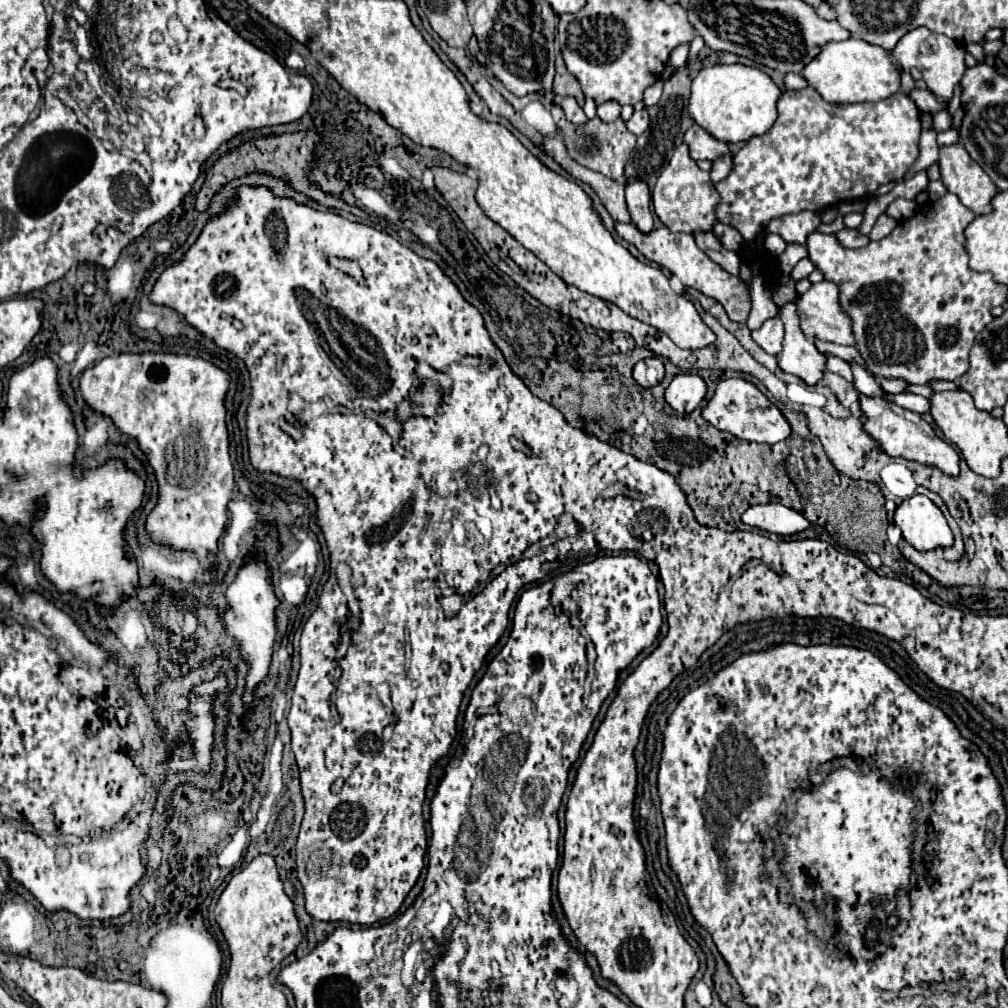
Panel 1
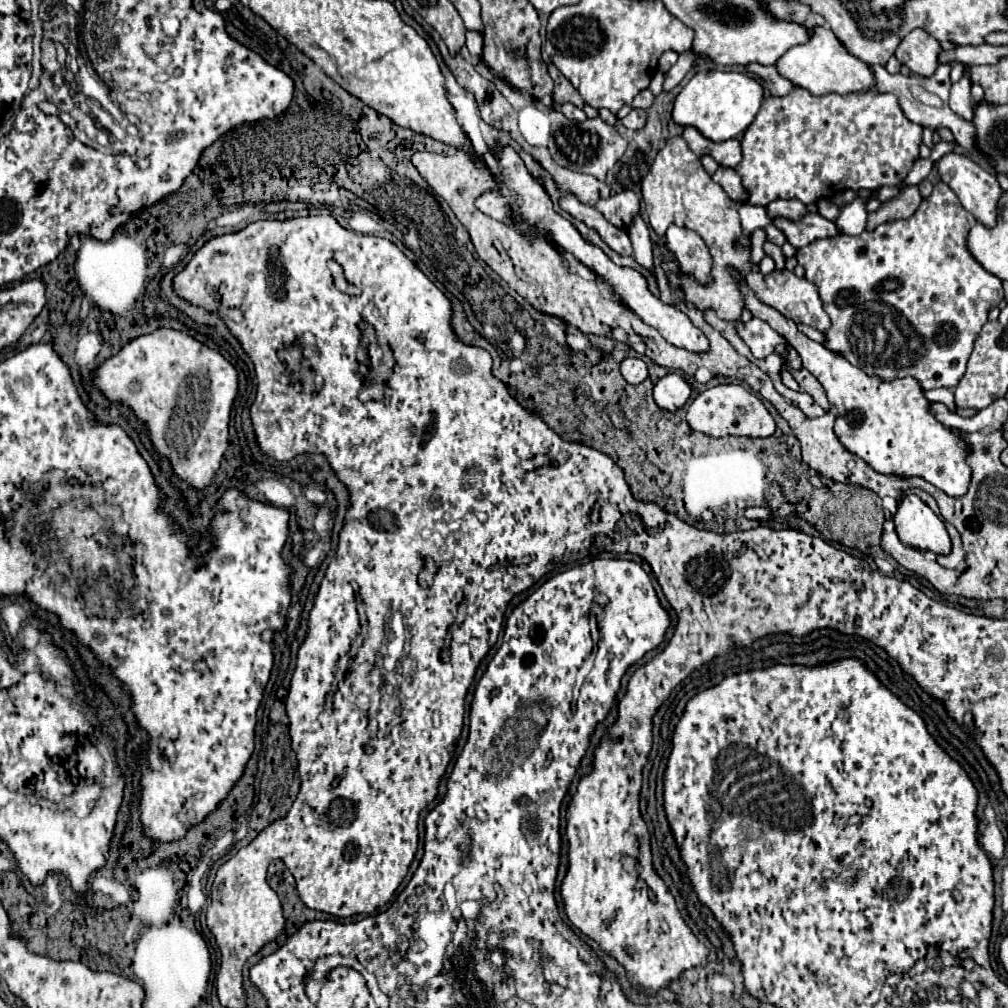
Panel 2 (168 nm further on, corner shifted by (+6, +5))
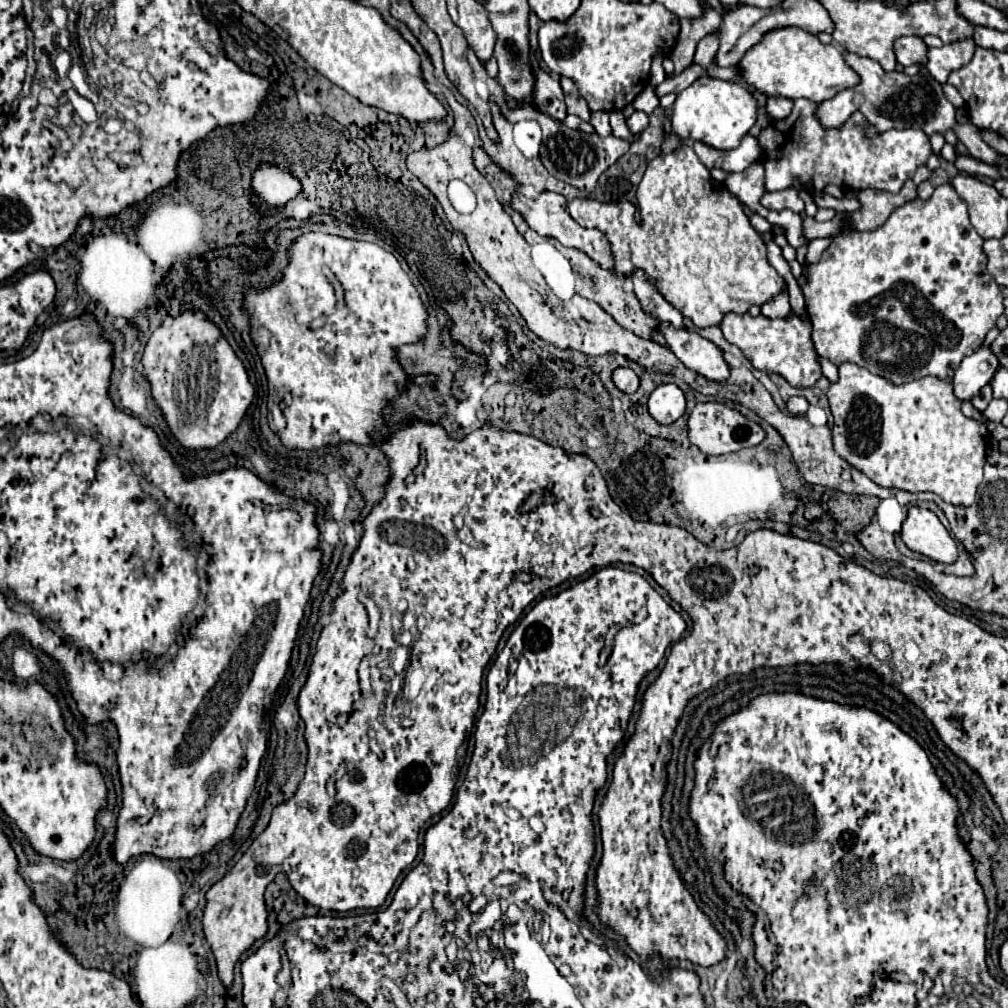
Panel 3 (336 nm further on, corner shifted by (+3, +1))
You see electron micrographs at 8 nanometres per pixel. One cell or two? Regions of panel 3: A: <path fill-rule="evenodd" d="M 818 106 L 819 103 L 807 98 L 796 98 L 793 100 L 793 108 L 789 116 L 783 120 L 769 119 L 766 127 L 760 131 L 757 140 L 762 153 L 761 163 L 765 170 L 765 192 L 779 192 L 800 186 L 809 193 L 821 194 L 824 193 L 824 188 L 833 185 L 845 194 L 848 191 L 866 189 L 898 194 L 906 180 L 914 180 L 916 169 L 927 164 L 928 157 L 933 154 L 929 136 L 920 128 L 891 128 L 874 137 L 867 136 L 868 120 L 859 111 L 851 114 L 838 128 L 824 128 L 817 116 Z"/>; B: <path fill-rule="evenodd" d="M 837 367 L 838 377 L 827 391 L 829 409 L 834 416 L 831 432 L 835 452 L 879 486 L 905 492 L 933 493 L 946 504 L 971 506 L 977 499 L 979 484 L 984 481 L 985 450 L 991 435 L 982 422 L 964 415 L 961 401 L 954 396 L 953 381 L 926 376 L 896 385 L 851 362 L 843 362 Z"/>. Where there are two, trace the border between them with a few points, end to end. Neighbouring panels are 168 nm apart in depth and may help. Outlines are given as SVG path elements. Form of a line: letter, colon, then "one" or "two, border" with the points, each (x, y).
A: one
B: one

